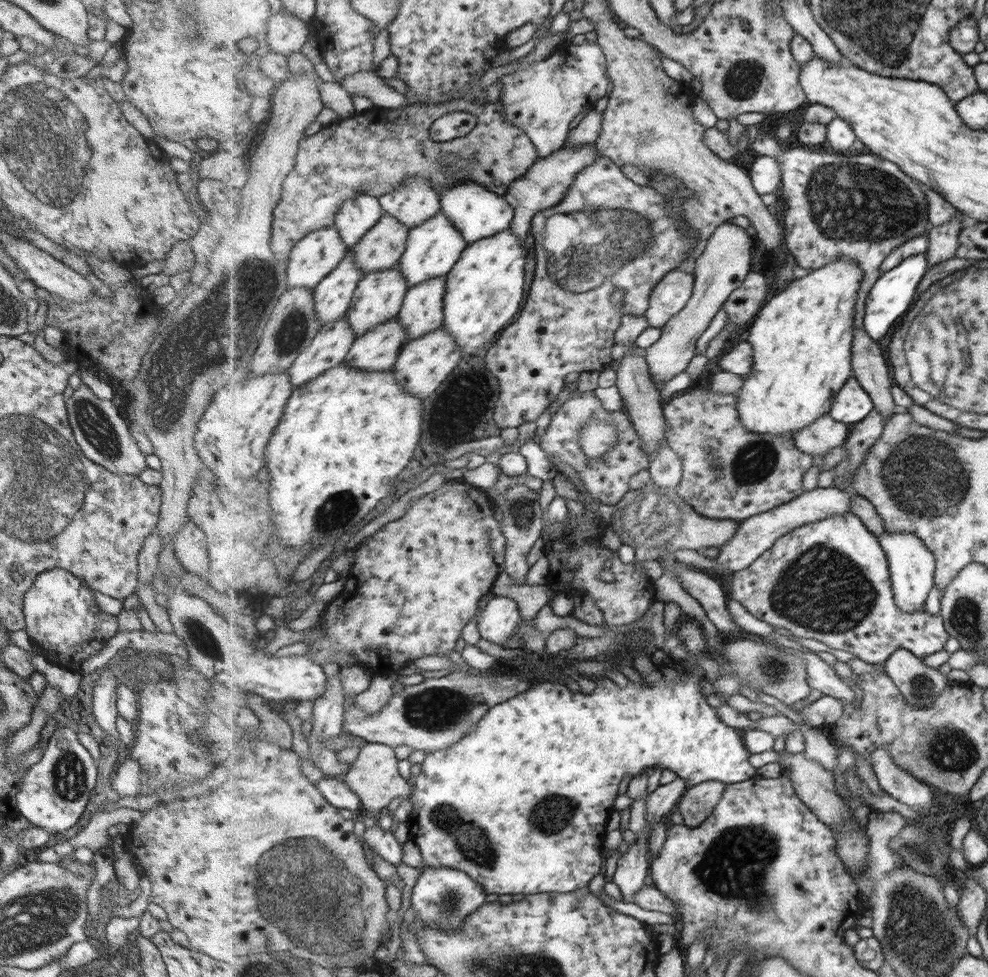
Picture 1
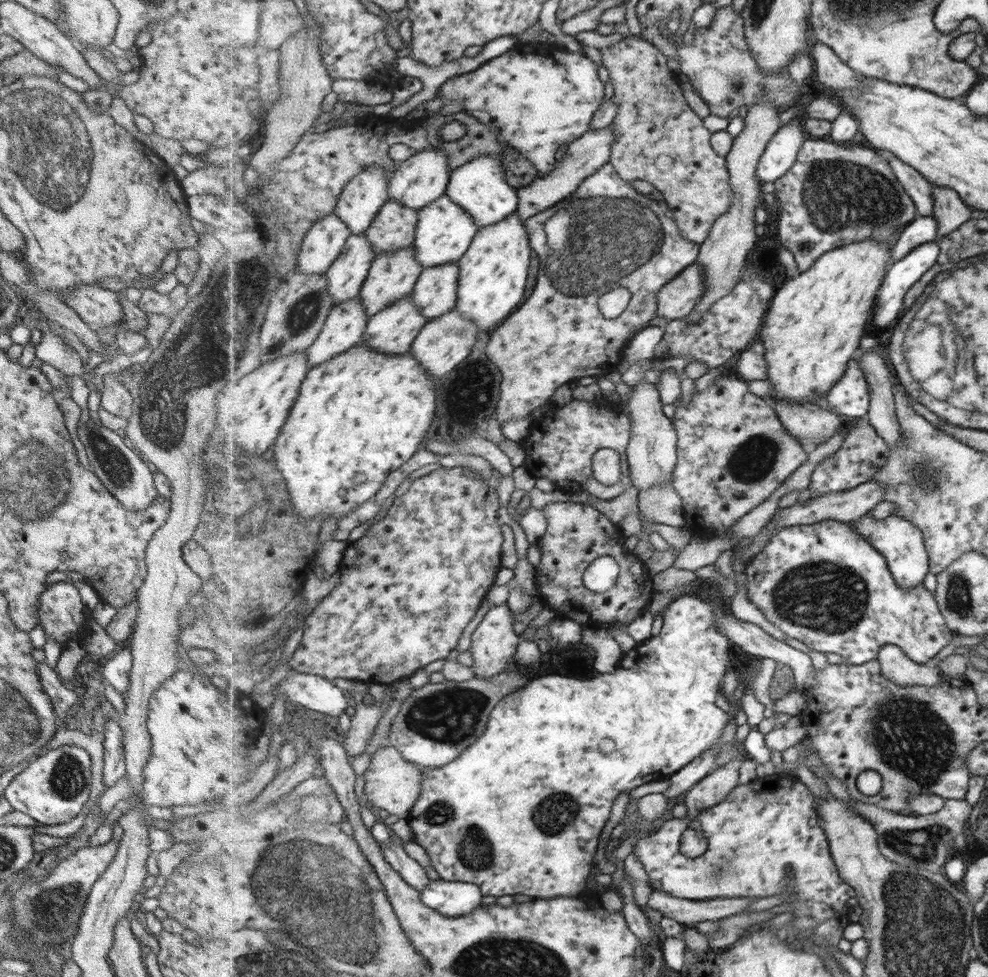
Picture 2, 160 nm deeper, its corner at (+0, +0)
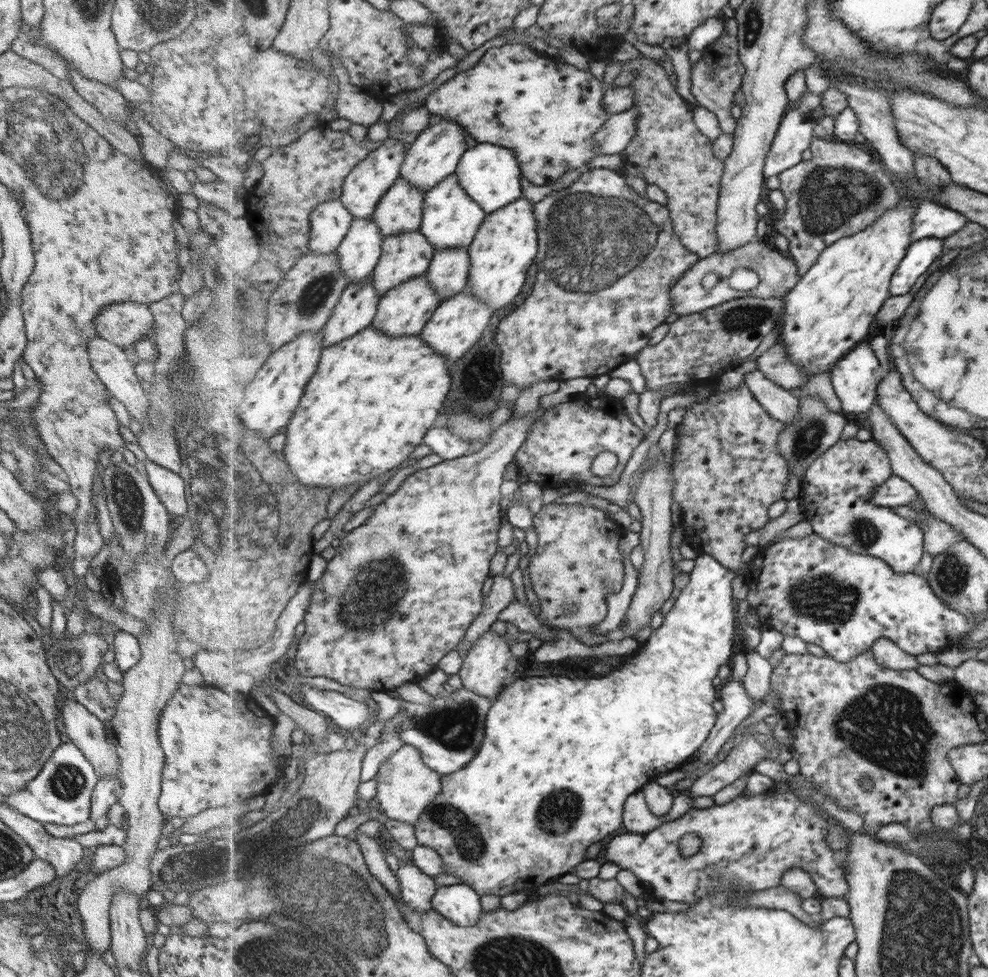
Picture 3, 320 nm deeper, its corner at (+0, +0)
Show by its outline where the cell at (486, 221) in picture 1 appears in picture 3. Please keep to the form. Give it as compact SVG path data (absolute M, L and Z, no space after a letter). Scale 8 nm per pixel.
M479 143L465 152L456 172L461 188L475 199L487 214L493 214L512 202L523 198L521 192L522 168L515 151L497 144Z

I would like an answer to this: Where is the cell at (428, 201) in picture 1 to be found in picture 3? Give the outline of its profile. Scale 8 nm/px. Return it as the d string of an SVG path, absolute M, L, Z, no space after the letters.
M449 118L441 119L427 127L407 150L400 177L409 180L411 186L423 192L431 192L435 186L439 186L457 172L462 157L468 150L465 142L466 132L462 125Z

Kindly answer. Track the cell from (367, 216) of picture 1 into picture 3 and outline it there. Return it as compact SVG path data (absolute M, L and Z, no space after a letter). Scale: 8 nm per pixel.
M387 139L384 142L385 144L379 150L371 152L371 155L351 172L343 186L341 200L357 220L373 219L379 201L387 195L387 191L395 186L395 182L401 176L401 168L406 160L407 150L401 140Z

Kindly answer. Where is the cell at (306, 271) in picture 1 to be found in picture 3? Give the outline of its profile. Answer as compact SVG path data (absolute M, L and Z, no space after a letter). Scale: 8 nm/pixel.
M341 199L328 200L314 209L310 218L311 252L320 255L337 252L356 219Z

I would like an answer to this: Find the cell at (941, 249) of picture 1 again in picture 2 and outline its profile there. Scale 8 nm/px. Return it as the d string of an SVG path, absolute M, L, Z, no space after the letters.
M930 184L930 186L931 197L933 197L933 218L938 224L939 235L935 238L937 241L949 232L957 230L963 222L970 220L972 210L967 208L953 190L945 186L935 186L935 184Z

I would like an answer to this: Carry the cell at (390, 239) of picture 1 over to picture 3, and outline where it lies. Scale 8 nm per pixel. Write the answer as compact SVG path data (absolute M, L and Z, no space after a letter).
M399 178L395 186L379 201L374 213L375 224L383 236L420 231L424 221L426 192Z

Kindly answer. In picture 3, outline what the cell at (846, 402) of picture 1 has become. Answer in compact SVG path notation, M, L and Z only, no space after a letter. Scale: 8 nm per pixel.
M870 341L859 343L844 355L843 360L840 360L830 372L831 383L836 396L841 400L843 412L851 417L870 411L876 403L878 388L886 371Z

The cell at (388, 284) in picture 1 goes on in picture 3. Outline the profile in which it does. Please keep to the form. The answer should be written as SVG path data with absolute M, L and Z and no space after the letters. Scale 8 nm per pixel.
M420 231L385 238L382 258L373 274L379 296L385 296L406 280L427 273L436 251L434 244Z

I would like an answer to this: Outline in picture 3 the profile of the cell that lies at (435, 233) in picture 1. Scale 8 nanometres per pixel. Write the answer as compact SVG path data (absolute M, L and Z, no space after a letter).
M455 173L431 192L426 192L426 202L423 207L424 221L420 229L421 234L434 244L437 251L471 246L482 228L488 214L484 208L459 184L459 176Z

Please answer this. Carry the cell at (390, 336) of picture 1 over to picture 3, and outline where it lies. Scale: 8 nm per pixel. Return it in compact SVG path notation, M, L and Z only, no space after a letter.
M427 273L406 280L402 285L394 287L380 298L379 309L372 325L378 331L387 333L393 338L405 335L421 335L434 312L442 304L439 294L435 292Z

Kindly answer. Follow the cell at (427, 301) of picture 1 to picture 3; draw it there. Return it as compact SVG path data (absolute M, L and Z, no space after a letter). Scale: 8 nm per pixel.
M467 247L436 251L427 276L441 302L451 300L469 288L471 267L470 250Z

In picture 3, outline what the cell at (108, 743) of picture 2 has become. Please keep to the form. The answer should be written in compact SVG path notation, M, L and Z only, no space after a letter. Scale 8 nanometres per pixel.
M109 775L105 779L98 780L91 792L90 811L88 818L93 821L93 831L97 832L105 828L109 821L106 814L109 807L116 803L117 793L119 792L120 778L118 775Z

